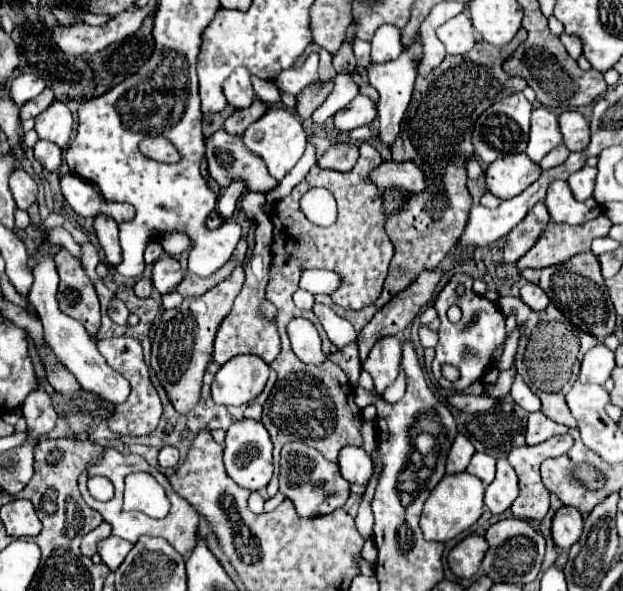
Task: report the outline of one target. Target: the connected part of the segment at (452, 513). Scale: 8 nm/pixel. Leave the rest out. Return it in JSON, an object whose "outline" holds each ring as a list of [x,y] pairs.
{"outline":[[[466,471],[446,475],[432,489],[430,497],[424,503],[424,511],[422,511],[422,519],[420,519],[424,539],[444,543],[444,541],[456,537],[458,533],[466,531],[482,515],[482,505],[484,505],[482,499],[484,499],[484,483],[478,477],[474,477],[474,475],[466,473]]]}

